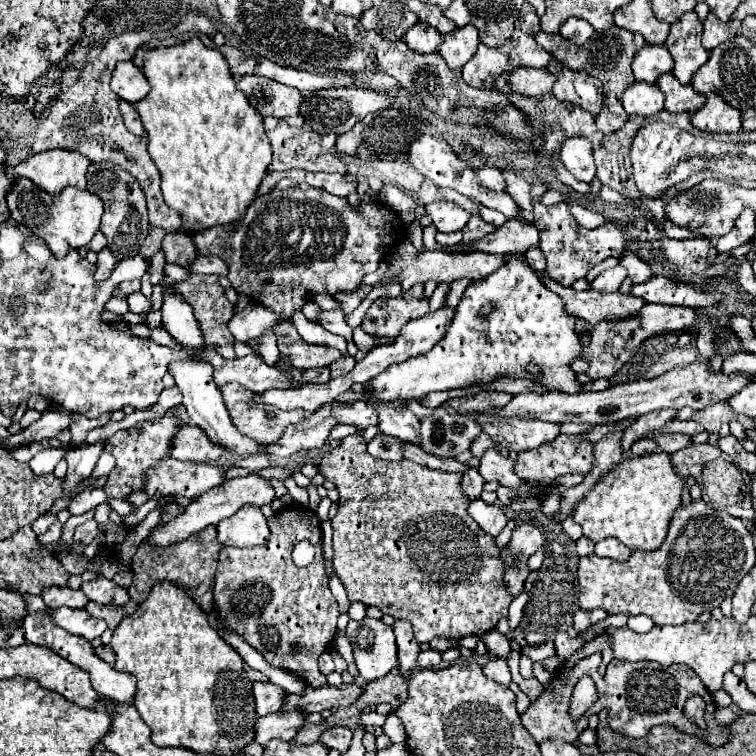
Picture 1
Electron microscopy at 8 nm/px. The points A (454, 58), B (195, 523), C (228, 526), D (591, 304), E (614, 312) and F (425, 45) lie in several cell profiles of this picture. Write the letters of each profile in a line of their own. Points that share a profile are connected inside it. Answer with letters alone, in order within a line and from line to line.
A
B
C
D E
F

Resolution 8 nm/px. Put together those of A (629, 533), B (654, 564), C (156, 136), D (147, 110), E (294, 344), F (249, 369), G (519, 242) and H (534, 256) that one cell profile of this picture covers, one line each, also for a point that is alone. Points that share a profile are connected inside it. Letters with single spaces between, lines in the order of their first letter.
A
B
C D
E
F
G
H

